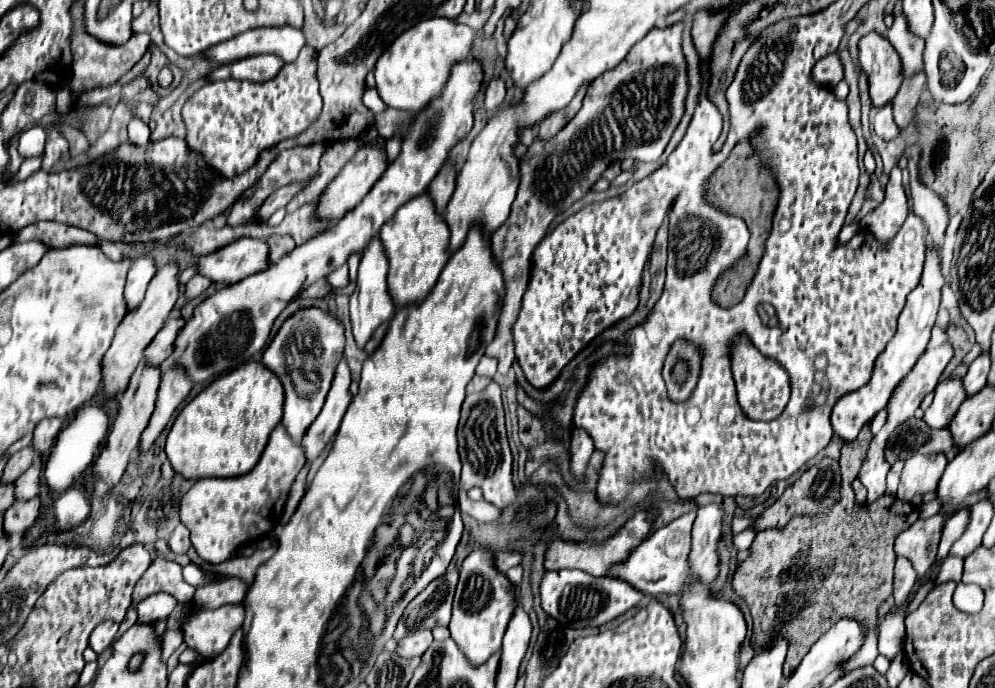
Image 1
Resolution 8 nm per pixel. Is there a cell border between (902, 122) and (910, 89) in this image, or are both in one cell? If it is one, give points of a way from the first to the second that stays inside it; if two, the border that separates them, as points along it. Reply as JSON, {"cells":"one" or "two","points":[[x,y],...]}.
{"cells":"one","points":[[907,106]]}

